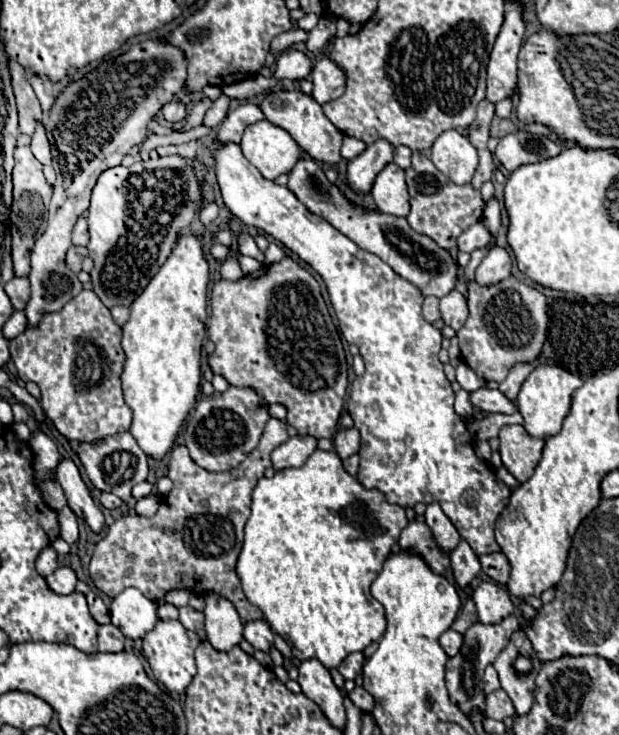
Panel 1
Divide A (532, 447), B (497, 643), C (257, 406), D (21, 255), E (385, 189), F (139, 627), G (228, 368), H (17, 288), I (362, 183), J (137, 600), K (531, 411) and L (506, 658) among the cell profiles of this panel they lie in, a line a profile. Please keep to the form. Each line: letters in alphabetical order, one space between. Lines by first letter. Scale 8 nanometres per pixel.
A
B
C
D
E
F J
G
H
I
K
L

